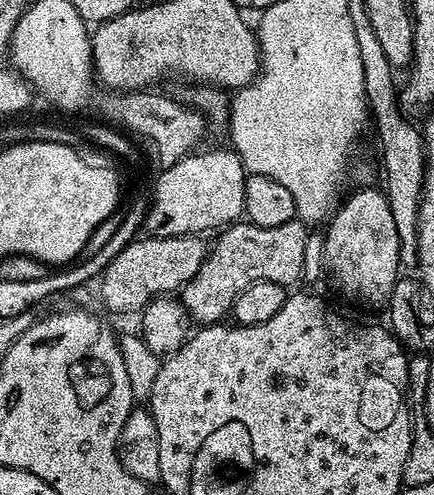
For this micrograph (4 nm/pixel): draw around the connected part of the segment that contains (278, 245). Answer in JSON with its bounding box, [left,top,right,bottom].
[181,218,309,326]

